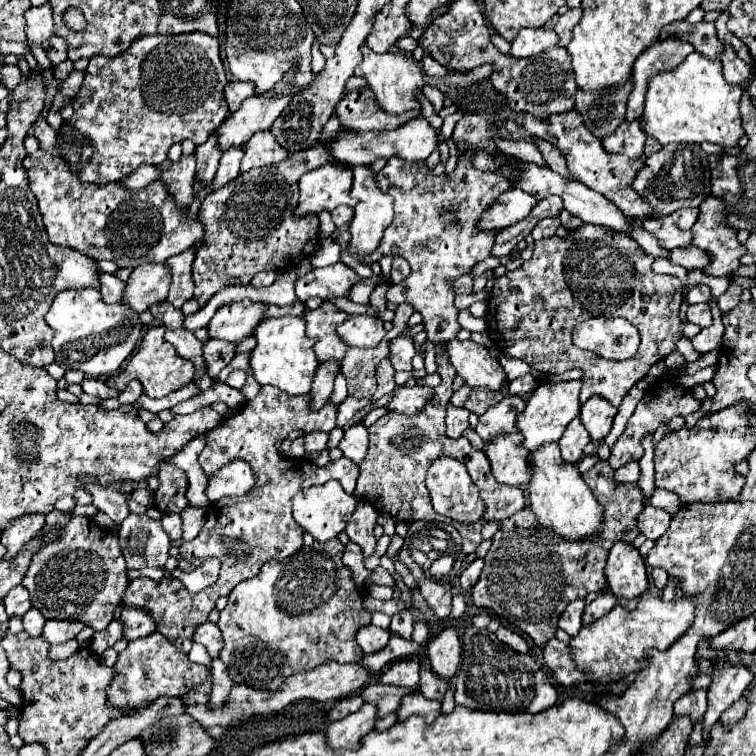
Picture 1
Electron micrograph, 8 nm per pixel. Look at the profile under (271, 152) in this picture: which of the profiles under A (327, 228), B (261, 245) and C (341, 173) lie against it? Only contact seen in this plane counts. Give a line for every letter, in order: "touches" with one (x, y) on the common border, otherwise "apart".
A: apart
B: touches (265, 165)
C: apart

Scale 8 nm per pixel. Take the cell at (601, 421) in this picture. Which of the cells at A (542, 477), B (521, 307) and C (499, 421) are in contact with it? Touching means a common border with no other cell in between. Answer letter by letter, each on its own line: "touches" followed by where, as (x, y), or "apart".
A: apart
B: touches (603, 398)
C: apart

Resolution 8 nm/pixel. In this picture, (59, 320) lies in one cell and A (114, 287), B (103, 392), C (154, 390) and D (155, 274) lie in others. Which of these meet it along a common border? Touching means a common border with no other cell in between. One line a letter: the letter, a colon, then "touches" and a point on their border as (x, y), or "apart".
A: touches (104, 300)
B: touches (95, 377)
C: touches (137, 344)
D: touches (130, 308)

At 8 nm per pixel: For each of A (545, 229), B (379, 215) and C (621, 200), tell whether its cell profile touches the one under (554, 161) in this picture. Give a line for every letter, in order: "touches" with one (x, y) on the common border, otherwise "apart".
A: apart
B: apart
C: touches (559, 152)

